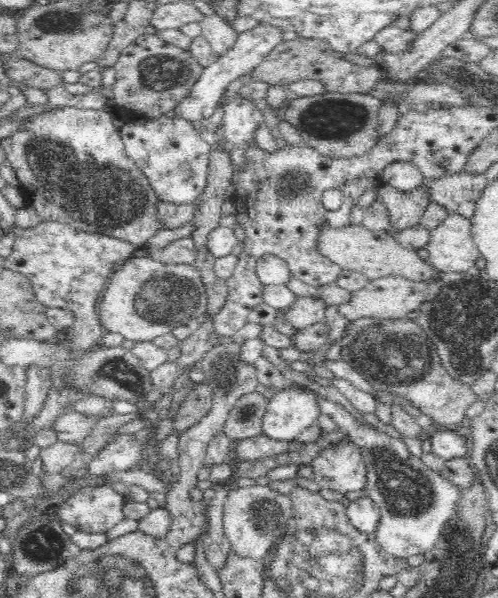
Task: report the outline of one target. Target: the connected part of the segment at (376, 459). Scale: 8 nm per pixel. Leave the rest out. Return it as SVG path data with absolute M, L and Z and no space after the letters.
M309 388L303 389L316 400L321 415L331 416L335 424L343 427L346 437L360 451L367 467L365 495L380 508L381 520L375 533L383 551L399 558L411 558L431 550L444 524L456 515L454 510L459 500L459 488L415 458L400 436L393 438L385 432L373 430L349 414L341 404L327 400Z

